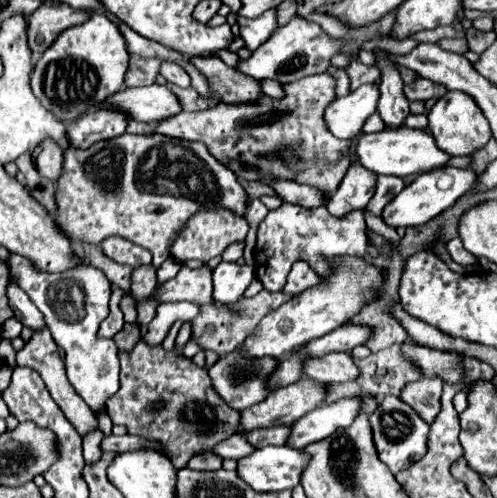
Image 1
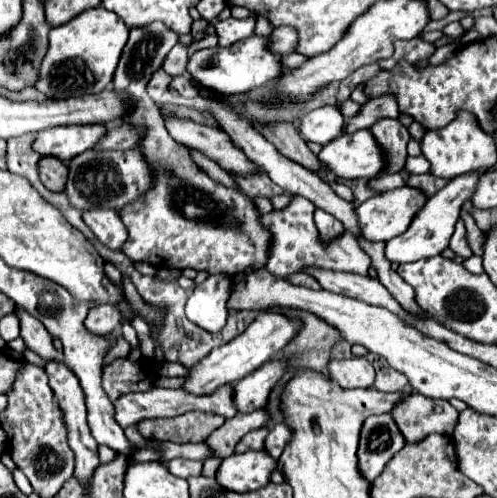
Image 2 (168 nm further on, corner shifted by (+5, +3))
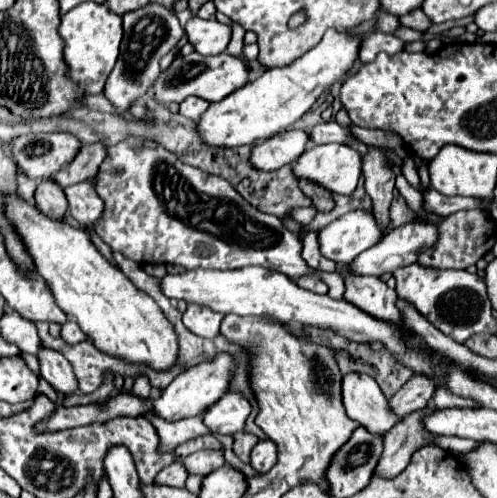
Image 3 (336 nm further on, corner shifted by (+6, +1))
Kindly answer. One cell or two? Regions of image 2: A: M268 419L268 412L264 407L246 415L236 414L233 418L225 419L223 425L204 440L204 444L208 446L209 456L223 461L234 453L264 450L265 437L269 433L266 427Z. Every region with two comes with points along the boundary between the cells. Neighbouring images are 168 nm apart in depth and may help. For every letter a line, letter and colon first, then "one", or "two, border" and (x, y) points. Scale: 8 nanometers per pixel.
A: two, border (265, 427), (261, 426), (251, 429), (235, 445), (235, 452)

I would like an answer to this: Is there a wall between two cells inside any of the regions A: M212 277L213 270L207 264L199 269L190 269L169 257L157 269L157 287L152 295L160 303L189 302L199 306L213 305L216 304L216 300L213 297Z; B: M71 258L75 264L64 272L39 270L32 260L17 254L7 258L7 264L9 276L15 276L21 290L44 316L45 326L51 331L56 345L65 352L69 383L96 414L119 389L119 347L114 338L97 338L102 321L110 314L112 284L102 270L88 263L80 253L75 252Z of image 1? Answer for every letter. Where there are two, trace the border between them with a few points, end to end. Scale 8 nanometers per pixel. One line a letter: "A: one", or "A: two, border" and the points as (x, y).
A: two, border (183, 265), (172, 278), (155, 290)
B: one

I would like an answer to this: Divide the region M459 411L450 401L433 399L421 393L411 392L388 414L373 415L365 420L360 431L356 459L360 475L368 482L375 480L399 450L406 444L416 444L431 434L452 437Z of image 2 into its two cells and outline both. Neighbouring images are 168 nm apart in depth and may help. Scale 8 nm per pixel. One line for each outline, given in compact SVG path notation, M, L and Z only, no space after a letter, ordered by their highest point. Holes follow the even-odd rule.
M411 392L390 413L404 444L416 444L431 434L452 437L459 417L450 401Z
M373 415L365 420L360 431L356 459L360 475L368 482L375 480L399 450L405 447L392 415Z

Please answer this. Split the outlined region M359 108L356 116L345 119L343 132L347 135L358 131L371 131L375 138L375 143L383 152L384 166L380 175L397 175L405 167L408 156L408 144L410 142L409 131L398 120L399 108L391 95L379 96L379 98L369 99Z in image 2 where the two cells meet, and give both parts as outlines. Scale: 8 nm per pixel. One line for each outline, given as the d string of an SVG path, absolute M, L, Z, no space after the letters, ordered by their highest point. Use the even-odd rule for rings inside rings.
M391 95L379 96L368 101L360 106L356 116L345 119L342 130L344 133L351 135L358 131L370 130L381 119L398 119L399 108Z
M381 119L370 129L375 143L383 152L384 166L380 175L397 175L405 167L408 156L408 144L410 142L409 131L398 119Z

